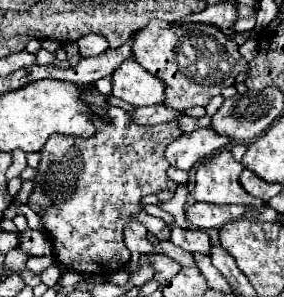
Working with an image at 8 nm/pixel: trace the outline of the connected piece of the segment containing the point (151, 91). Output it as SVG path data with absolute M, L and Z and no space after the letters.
M131 60L115 70L113 94L131 106L161 104L165 100L165 82Z

